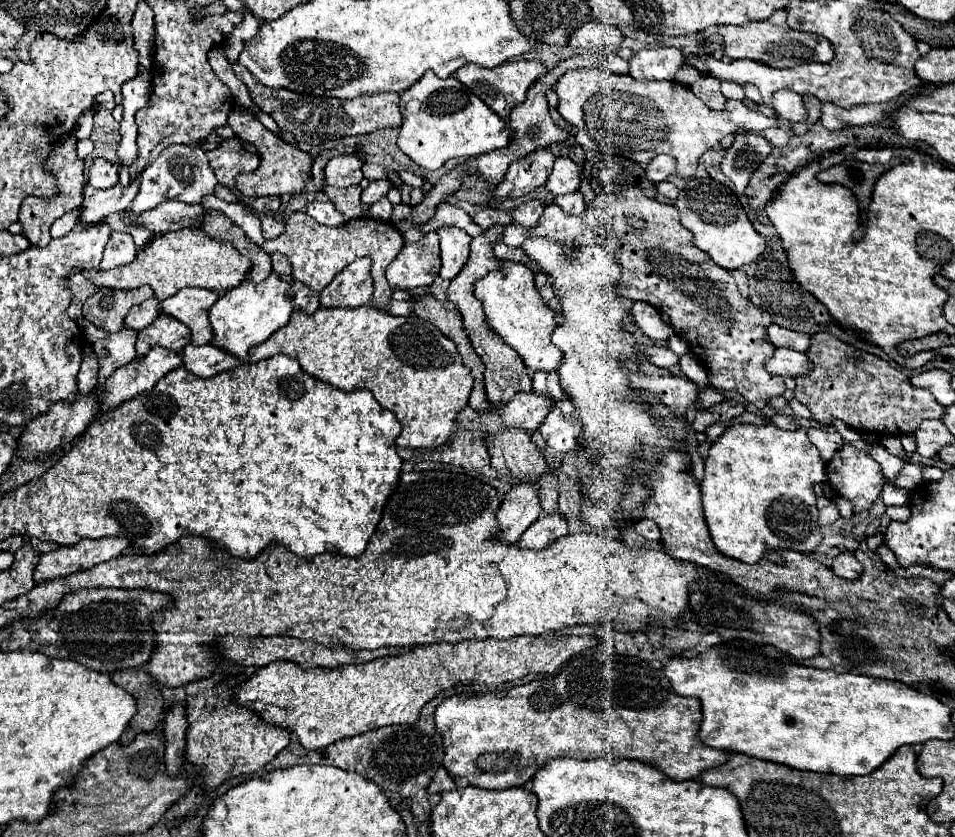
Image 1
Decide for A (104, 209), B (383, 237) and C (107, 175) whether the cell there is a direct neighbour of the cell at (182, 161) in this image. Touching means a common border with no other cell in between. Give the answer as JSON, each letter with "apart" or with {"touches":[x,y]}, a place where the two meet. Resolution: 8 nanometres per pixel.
{"A":{"touches":[136,193]},"B":{"touches":[204,195]},"C":"apart"}

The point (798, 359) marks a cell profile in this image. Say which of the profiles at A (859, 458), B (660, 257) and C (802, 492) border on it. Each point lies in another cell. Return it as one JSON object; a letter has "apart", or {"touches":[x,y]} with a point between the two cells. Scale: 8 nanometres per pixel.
{"A":"apart","B":{"touches":[767,362]},"C":"apart"}

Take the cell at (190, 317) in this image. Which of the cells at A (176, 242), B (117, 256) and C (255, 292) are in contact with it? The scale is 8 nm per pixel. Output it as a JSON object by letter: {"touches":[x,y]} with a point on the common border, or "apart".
{"A":{"touches":[192,286]},"B":"apart","C":{"touches":[209,318]}}

